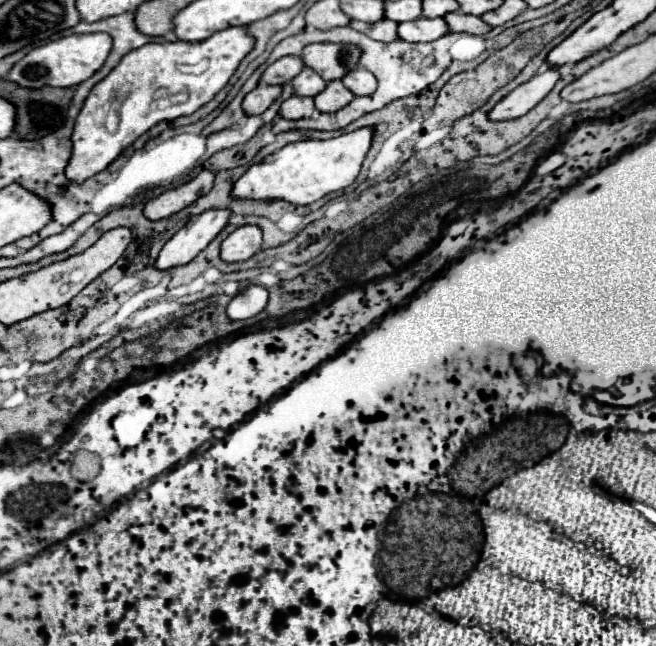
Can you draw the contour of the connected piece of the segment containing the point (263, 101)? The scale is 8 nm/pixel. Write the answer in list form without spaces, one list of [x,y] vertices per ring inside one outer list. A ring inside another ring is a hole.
[[[258,84],[242,102],[242,108],[246,114],[262,114],[278,96],[282,94],[282,86],[270,86],[270,84]]]

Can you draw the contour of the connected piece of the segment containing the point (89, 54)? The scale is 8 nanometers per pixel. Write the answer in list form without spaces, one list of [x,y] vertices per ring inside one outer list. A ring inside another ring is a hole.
[[[104,32],[72,34],[72,36],[66,36],[66,38],[60,38],[60,40],[54,40],[54,42],[48,42],[44,46],[30,50],[8,72],[8,80],[16,82],[24,88],[42,88],[42,86],[70,88],[70,86],[78,86],[80,82],[88,80],[94,72],[98,72],[98,68],[102,68],[108,54],[110,54],[110,36],[106,36]]]

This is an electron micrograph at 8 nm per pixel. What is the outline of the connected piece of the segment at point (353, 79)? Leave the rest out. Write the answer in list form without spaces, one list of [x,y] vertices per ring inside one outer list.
[[[356,68],[352,72],[348,72],[342,78],[344,86],[352,90],[352,94],[356,96],[370,96],[376,90],[376,78],[366,70],[366,68]]]

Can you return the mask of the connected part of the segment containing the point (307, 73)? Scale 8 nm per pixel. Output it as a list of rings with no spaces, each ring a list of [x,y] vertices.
[[[304,68],[294,80],[292,80],[292,88],[294,94],[298,96],[318,96],[324,88],[326,88],[326,80],[322,80],[322,76],[318,76],[318,72],[314,72],[312,68]]]

